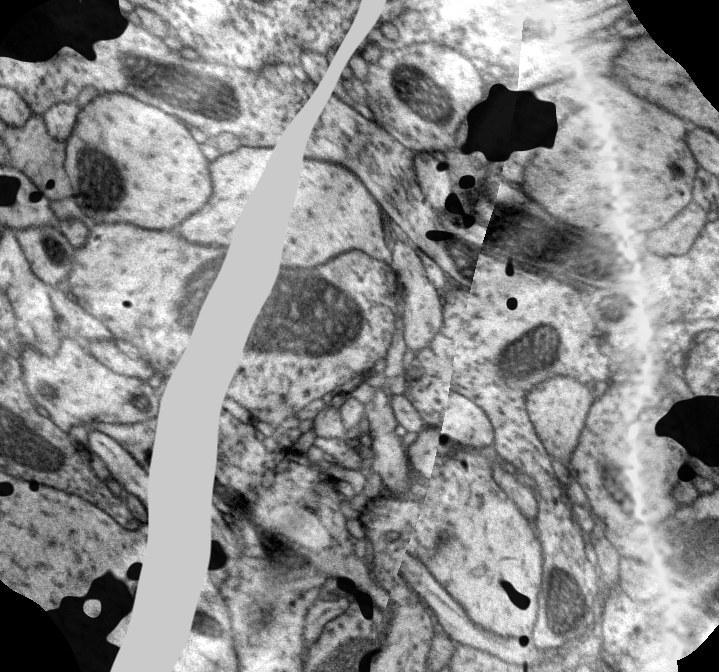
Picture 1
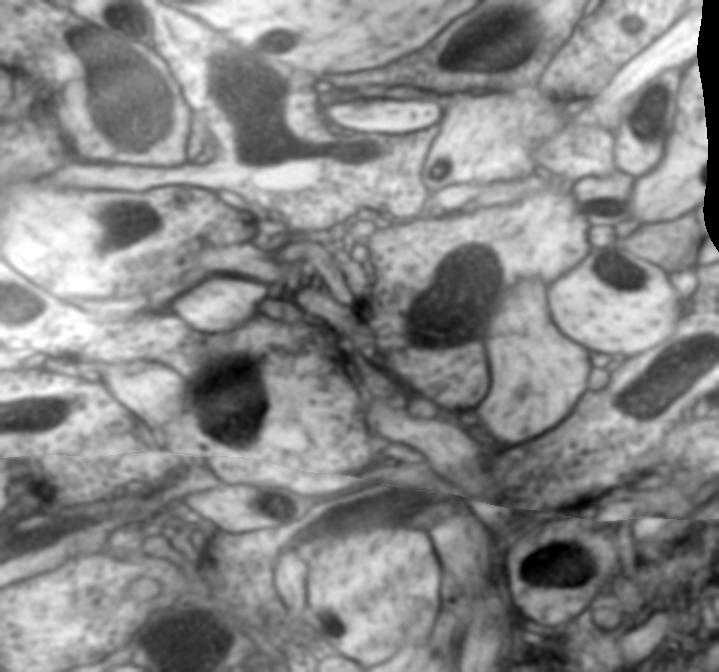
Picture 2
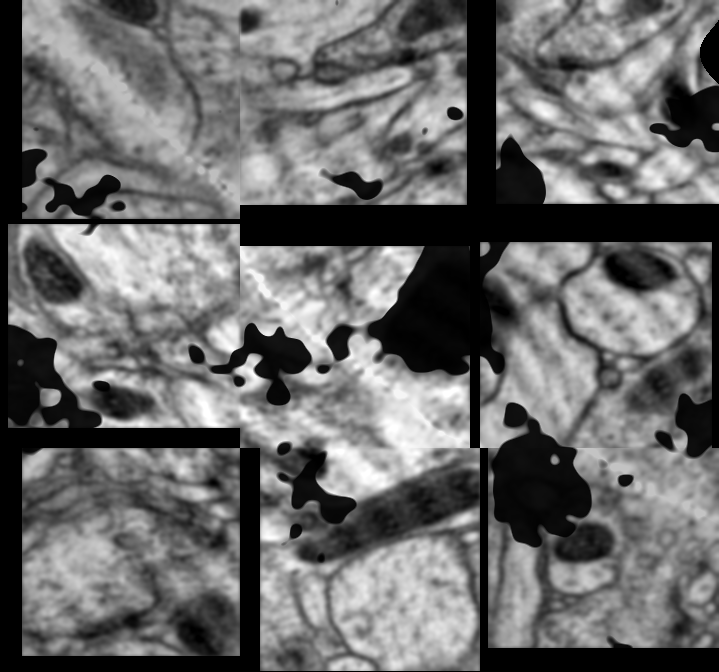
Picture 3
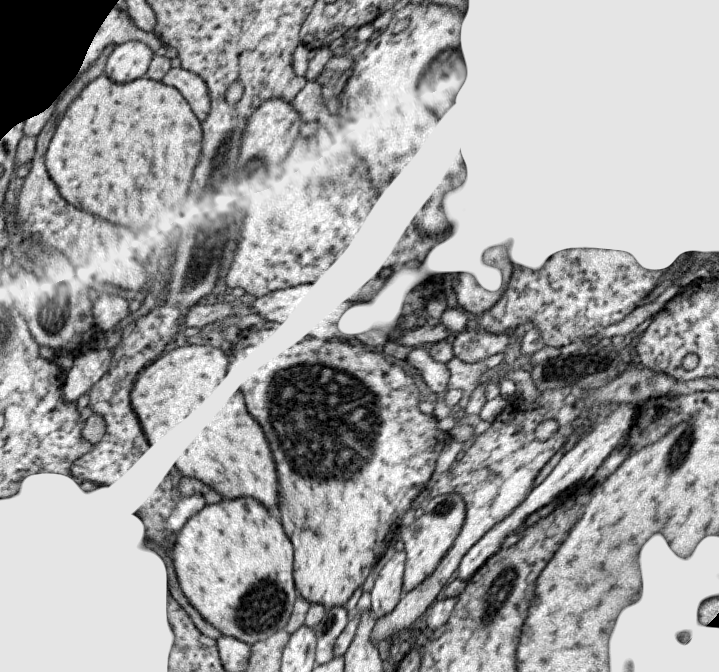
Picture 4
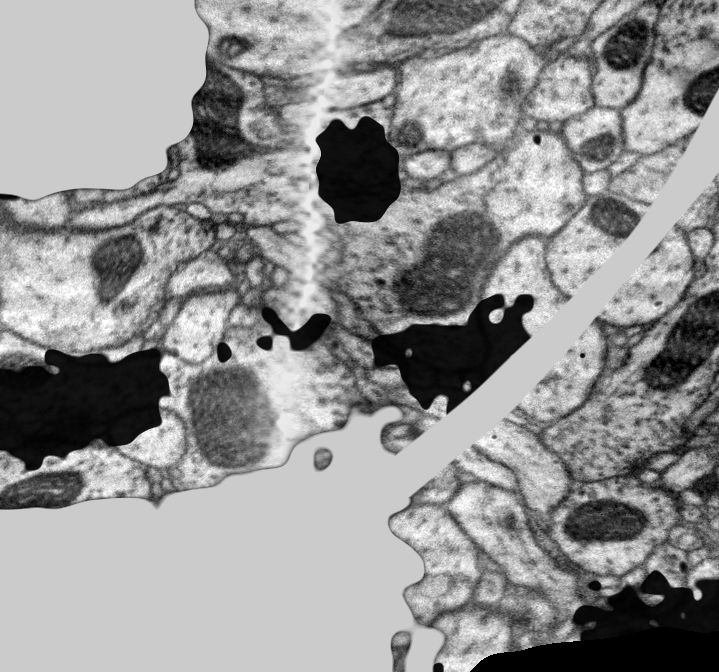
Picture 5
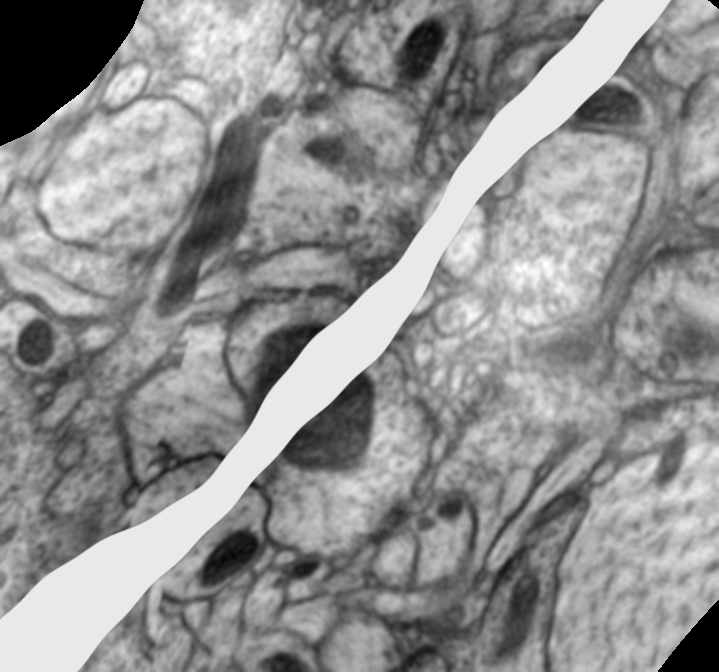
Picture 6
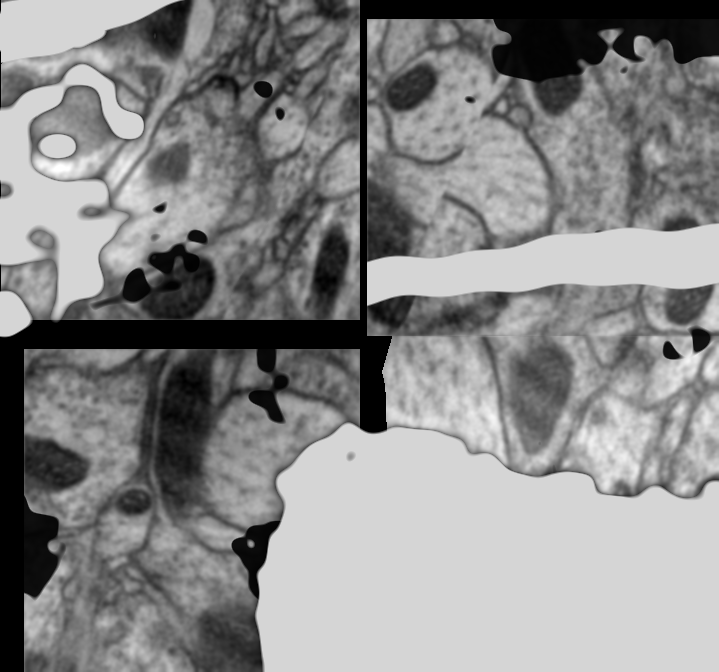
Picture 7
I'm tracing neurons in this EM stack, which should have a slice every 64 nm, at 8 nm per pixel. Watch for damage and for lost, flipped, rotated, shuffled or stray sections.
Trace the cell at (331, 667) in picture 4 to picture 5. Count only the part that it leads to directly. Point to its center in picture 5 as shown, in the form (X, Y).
(565, 88)

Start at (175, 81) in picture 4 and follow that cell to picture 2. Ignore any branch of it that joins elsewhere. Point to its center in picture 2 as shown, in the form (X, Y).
(293, 572)

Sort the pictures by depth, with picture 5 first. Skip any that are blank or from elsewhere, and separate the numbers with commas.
5, 2, 7, 1, 3, 6, 4

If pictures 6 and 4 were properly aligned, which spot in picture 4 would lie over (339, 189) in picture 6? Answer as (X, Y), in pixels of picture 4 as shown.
(343, 228)

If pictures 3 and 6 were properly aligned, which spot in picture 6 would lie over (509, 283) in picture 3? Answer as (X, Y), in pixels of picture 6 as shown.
(303, 474)

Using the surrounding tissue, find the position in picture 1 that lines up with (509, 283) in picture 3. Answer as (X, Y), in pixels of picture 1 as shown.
(193, 265)

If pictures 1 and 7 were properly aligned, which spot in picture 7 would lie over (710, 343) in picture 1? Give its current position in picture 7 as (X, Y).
(142, 611)

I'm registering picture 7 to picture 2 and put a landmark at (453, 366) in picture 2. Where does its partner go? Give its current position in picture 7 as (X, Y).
(437, 228)

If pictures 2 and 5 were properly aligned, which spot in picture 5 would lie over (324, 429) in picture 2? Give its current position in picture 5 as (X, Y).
(325, 412)

